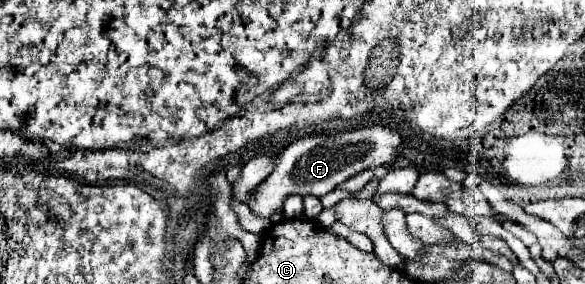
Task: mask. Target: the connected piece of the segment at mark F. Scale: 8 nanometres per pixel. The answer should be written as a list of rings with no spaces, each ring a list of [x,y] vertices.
[[[364,127],[346,133],[334,135],[314,135],[304,137],[286,147],[286,151],[278,157],[278,165],[272,175],[254,191],[250,201],[252,213],[270,219],[276,211],[282,211],[284,199],[290,195],[306,197],[308,193],[314,197],[324,197],[336,185],[346,181],[348,177],[378,165],[388,165],[396,159],[396,147],[400,145],[400,137],[396,131],[388,127]]]

